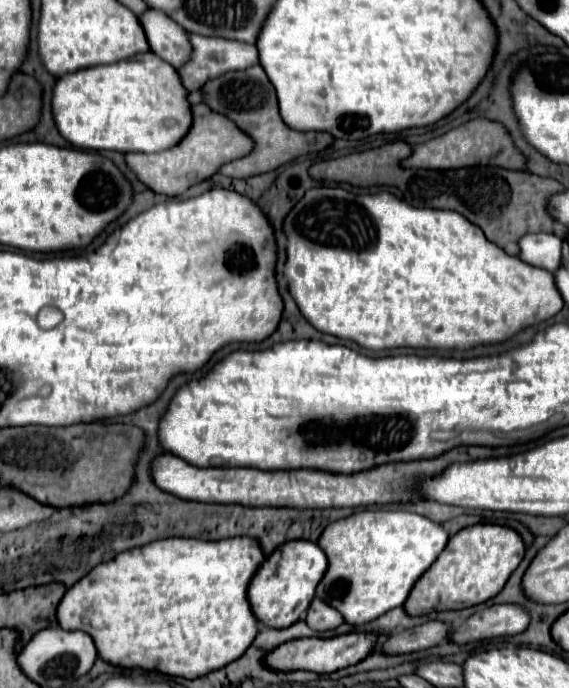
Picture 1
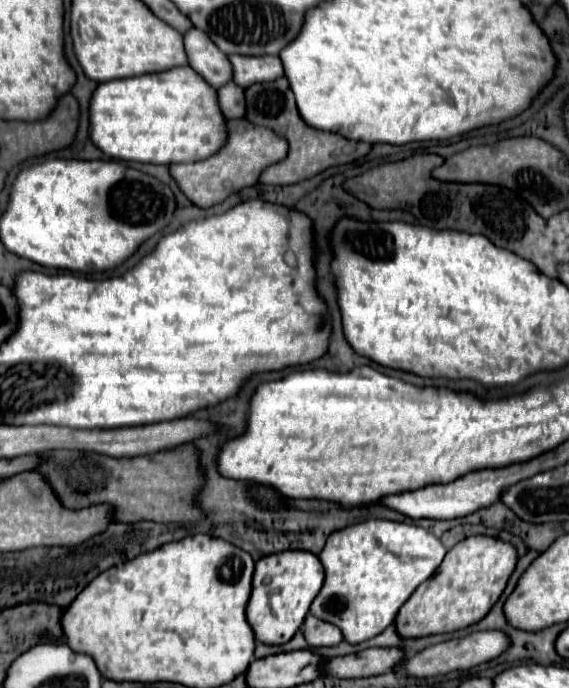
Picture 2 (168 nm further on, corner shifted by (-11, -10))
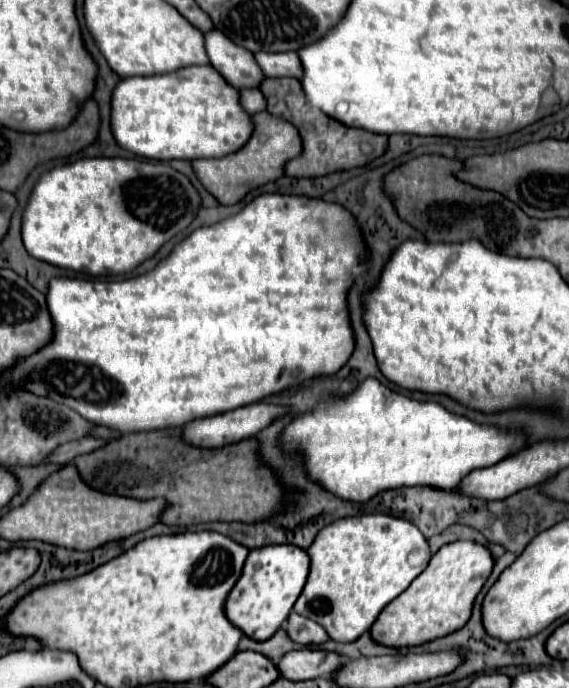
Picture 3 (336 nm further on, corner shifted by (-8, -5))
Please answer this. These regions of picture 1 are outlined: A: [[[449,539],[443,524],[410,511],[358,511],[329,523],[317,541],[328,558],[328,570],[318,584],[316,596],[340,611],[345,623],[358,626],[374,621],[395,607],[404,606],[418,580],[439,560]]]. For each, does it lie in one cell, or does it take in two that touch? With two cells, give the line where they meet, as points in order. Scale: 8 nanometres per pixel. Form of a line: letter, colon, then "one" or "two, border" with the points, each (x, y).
A: one

